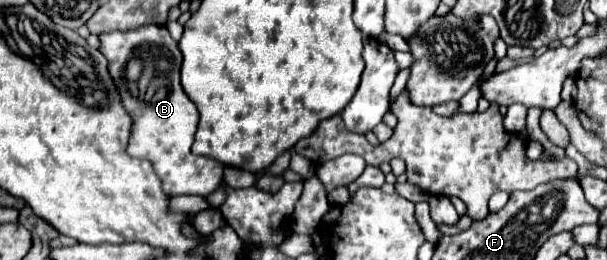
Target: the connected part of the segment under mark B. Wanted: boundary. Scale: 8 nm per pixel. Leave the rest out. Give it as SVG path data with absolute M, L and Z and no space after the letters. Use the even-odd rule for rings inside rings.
M143 26L141 30L103 34L101 52L109 60L109 72L121 90L119 94L123 106L129 110L129 114L133 114L133 134L127 154L151 160L157 176L163 180L163 190L169 196L209 196L223 182L223 166L213 160L205 162L205 158L191 154L197 128L197 108L181 90L179 70L183 56L169 30L165 26ZM133 58L143 60L143 72L139 78L143 78L145 86L135 86L129 82L129 78L125 78L127 64Z

